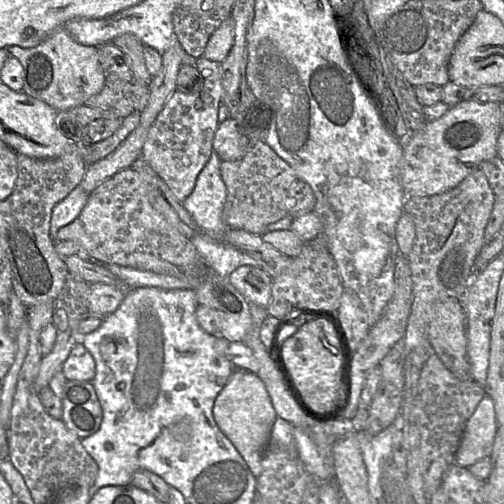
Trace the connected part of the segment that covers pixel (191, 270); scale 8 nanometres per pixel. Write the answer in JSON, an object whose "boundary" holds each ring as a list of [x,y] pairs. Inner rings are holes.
{"boundary":[[[133,168],[116,173],[90,193],[80,215],[59,229],[54,242],[65,240],[80,244],[78,257],[98,263],[113,263],[175,277],[197,277],[201,281],[213,272],[191,238],[181,234],[153,208],[148,185]]]}

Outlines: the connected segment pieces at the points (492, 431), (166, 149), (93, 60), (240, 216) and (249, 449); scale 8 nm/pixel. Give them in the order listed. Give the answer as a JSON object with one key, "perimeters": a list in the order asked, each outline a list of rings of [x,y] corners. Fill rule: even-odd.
{"perimeters":[[[[486,395],[465,425],[454,463],[469,468],[490,457],[497,430],[494,402]]],[[[200,57],[195,62],[199,73],[193,88],[177,88],[149,129],[141,151],[141,158],[169,187],[182,203],[193,191],[196,180],[209,161],[213,140],[218,128],[218,111],[222,105],[221,63]]],[[[65,26],[54,30],[36,47],[9,46],[6,49],[8,56],[17,58],[23,68],[23,92],[42,100],[58,112],[84,105],[104,86],[106,73],[99,62],[98,47],[78,43]]],[[[264,141],[254,142],[241,159],[222,161],[220,172],[227,188],[223,208],[223,219],[227,229],[239,229],[254,235],[262,235],[269,224],[288,215],[287,194],[297,176],[291,166]]],[[[233,368],[226,385],[216,397],[212,413],[217,426],[242,456],[251,473],[255,478],[259,477],[264,450],[278,418],[264,383],[257,374]]]]}

